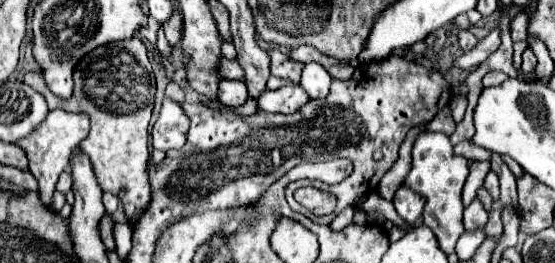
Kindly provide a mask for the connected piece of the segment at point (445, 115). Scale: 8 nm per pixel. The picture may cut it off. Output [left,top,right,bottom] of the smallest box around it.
[423,106,455,135]

